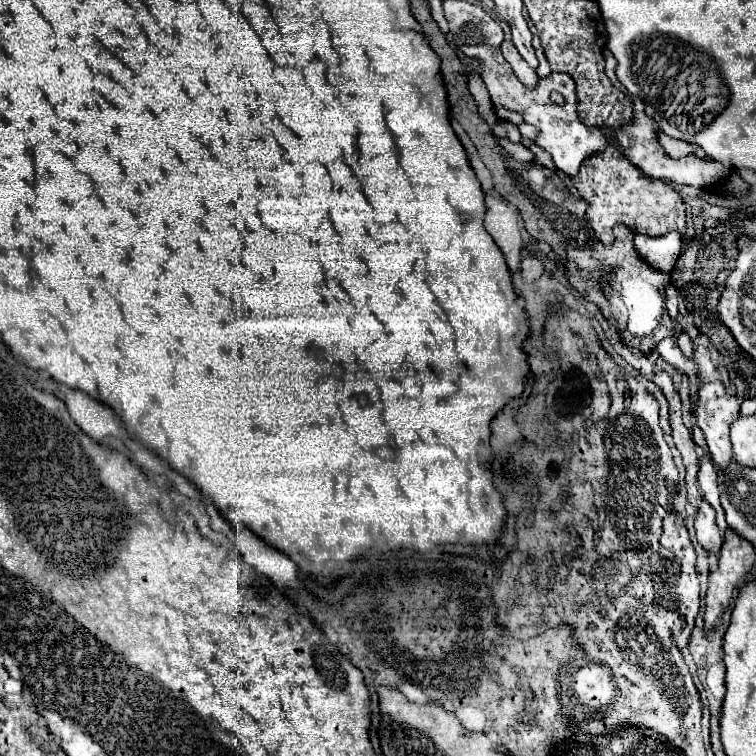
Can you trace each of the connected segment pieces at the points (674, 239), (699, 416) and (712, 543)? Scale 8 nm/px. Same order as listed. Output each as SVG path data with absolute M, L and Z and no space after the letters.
M669 232L664 236L644 236L636 234L634 238L636 252L640 258L660 272L672 272L682 246L682 234Z
M702 382L698 386L696 400L696 424L702 428L714 462L720 468L728 468L732 460L732 444L728 440L728 428L736 420L740 402L736 396L728 394L722 382Z
M702 498L700 506L698 506L698 516L694 522L696 528L696 536L698 542L708 550L708 552L718 552L720 550L720 540L722 540L722 532L716 526L716 510Z

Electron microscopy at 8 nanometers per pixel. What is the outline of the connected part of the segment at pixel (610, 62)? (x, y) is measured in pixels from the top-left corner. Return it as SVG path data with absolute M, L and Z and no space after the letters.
M604 48L604 60L605 60L605 74L606 76L608 76L608 78L610 78L611 82L613 82L612 84L618 88L620 91L624 92L624 94L626 94L626 96L628 96L629 98L632 97L632 95L628 92L628 90L626 90L625 86L623 86L620 82L618 82L618 80L616 80L616 74L615 74L615 70L616 70L616 59L614 58L614 56L612 55L612 53L608 50L608 48Z

